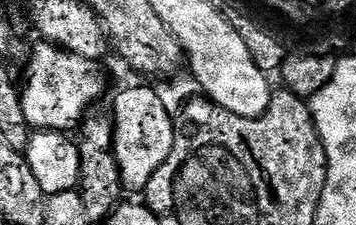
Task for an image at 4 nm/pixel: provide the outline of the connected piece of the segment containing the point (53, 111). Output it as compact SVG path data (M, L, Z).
M44 41L38 42L38 47L29 55L29 72L25 75L25 87L20 88L23 117L27 117L30 128L43 131L68 132L68 127L82 122L83 116L90 110L89 107L105 91L105 79L101 76L98 64L87 57L81 57L62 47Z

